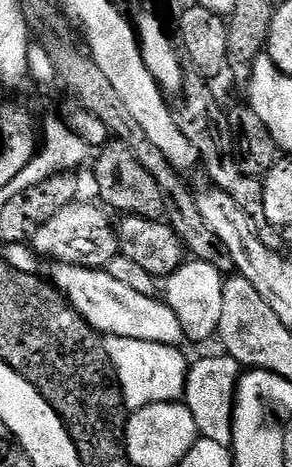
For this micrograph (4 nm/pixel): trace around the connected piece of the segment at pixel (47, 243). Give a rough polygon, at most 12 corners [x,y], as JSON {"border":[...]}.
{"border":[[76,201],[37,229],[36,256],[106,268],[119,254],[113,219]]}

